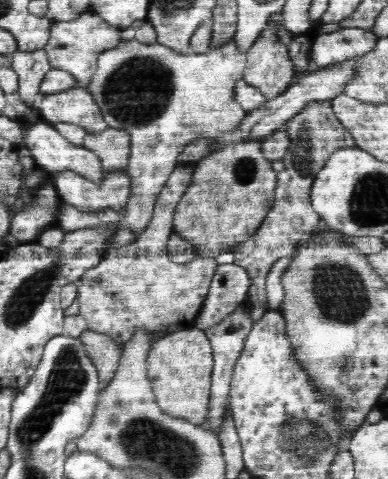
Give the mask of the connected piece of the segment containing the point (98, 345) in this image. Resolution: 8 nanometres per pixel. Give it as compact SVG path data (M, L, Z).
M87 330L79 337L95 369L99 371L99 383L103 389L111 382L118 369L122 349L107 334Z

